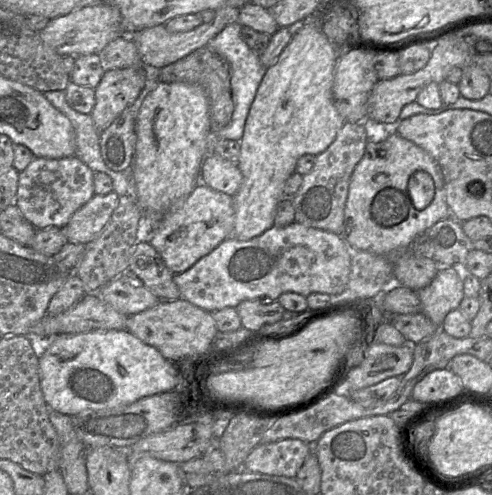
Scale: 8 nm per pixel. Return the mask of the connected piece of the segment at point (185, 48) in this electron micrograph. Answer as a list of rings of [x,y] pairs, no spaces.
[[[230,6],[221,7],[216,10],[215,18],[211,22],[201,23],[193,30],[187,32],[172,33],[165,28],[164,24],[160,24],[130,33],[128,36],[137,46],[142,65],[153,66],[160,69],[200,47],[205,47],[207,43],[220,33],[229,23],[237,21],[239,10],[240,9],[238,8]]]

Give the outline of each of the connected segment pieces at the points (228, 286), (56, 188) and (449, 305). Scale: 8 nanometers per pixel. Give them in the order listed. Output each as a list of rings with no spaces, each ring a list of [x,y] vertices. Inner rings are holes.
[[[297,221],[284,226],[273,226],[248,241],[229,237],[193,266],[173,277],[181,298],[209,312],[226,307],[235,308],[244,300],[277,300],[285,292],[307,297],[311,293],[341,294],[347,287],[351,270],[348,244],[337,233],[309,227]]]
[[[76,155],[59,159],[34,157],[29,165],[19,172],[14,203],[36,229],[50,226],[62,228],[72,215],[95,195],[94,173]]]
[[[453,267],[439,270],[429,285],[415,292],[421,301],[421,313],[441,328],[445,316],[459,308],[464,298],[463,272]]]

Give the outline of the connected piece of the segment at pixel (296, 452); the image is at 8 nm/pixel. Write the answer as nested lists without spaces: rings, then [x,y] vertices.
[[[300,439],[260,443],[248,454],[242,469],[295,478],[311,451],[312,445]]]

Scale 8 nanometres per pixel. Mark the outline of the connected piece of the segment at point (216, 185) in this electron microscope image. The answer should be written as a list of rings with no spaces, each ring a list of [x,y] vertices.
[[[216,153],[205,157],[201,165],[200,176],[208,187],[231,196],[237,193],[243,180],[237,163]]]

